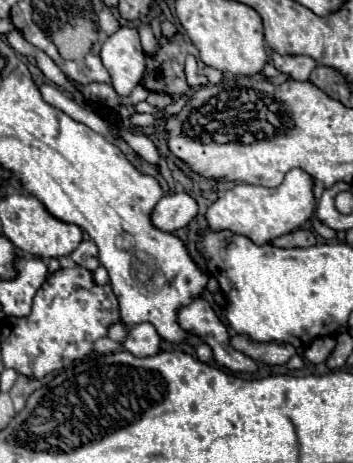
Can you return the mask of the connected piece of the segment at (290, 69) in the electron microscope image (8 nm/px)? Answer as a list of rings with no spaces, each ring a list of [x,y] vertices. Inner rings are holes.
[[[272,54],[272,64],[282,74],[288,74],[290,80],[308,80],[310,72],[316,68],[316,62],[308,56],[280,56]]]

